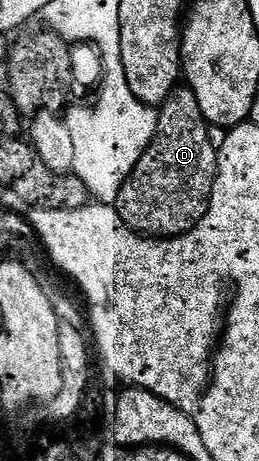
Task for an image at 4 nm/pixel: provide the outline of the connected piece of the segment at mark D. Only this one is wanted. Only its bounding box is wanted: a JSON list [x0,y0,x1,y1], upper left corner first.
[115,86,218,239]

